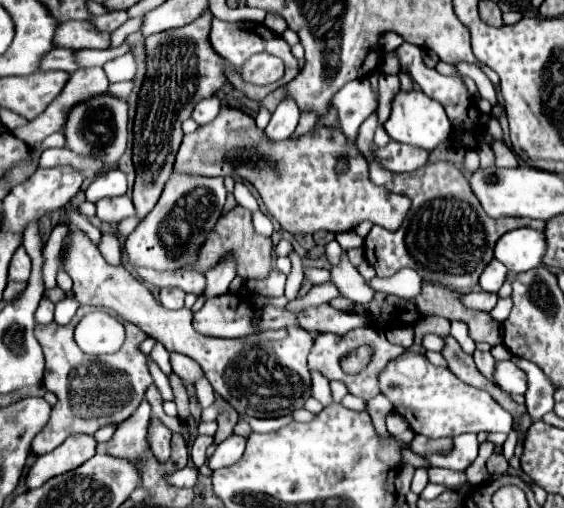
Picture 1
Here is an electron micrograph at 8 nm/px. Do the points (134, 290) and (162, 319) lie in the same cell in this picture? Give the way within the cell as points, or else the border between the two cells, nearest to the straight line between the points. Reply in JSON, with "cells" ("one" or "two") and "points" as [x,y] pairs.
{"cells":"one","points":[[149,305]]}

